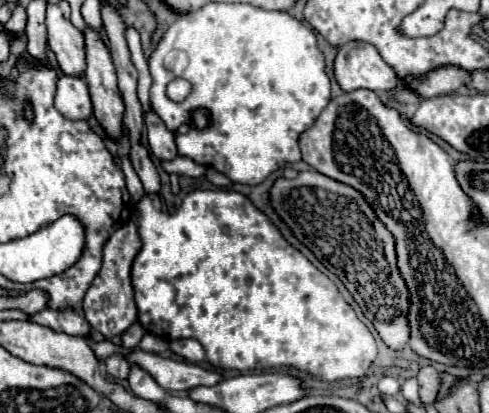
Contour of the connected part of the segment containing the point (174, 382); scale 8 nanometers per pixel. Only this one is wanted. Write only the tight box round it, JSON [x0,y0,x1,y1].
[123,349,223,391]

